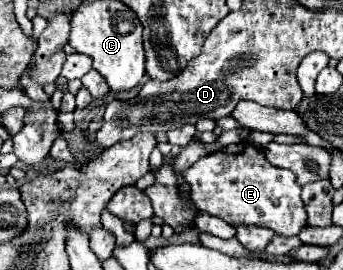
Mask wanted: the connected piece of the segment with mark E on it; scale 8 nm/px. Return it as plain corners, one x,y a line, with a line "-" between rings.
247,141
221,147
219,151
199,159
185,171
183,179
191,187
191,199
197,209
219,217
229,225
259,225
283,237
295,237
301,233
301,227
305,227
307,215
295,175
273,167
261,149

